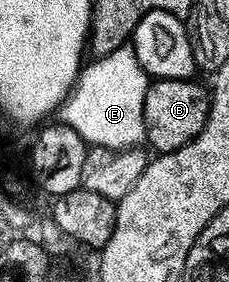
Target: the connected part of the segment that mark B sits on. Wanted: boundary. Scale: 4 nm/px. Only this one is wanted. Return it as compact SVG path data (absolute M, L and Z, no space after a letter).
M155 78L147 85L143 103L143 121L145 122L145 140L152 144L156 153L176 152L188 144L201 130L207 121L211 109L211 98L208 89L190 80L164 80Z

